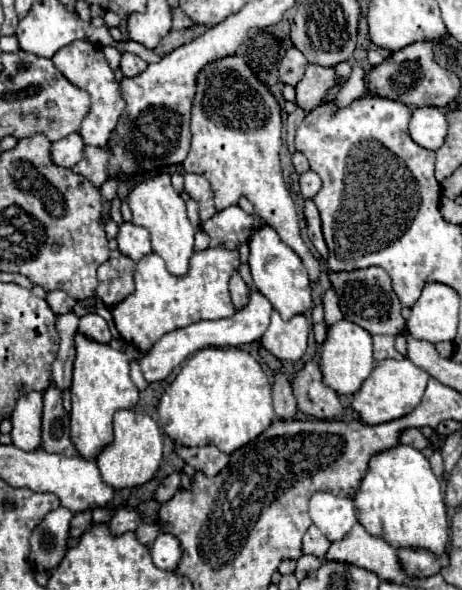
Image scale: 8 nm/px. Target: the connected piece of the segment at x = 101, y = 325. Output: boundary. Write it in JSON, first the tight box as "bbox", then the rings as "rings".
{"bbox":[78,312,112,342],"rings":[[[94,312],[80,318],[78,330],[80,330],[82,334],[86,334],[88,338],[96,340],[96,342],[110,342],[110,340],[112,340],[110,330],[108,330],[108,322],[106,322],[102,316],[94,314]]]}

